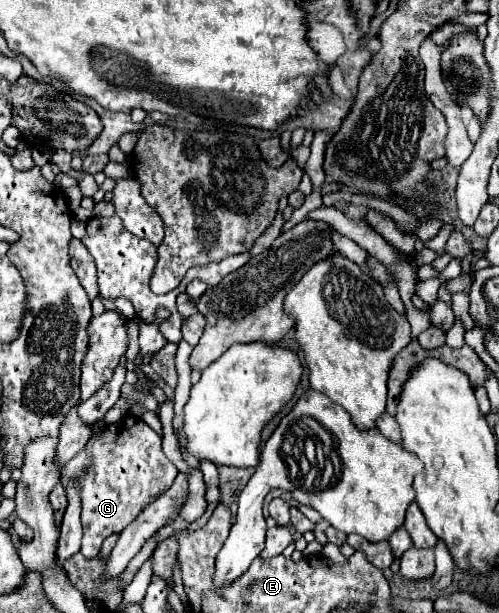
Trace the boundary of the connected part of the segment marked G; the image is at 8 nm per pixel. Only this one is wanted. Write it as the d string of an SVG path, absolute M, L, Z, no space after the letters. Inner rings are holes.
M125 416L119 422L105 426L97 438L91 438L87 446L65 464L63 480L69 482L75 474L79 474L83 502L81 554L85 558L95 558L107 536L119 534L145 510L145 506L171 488L177 468L163 454L161 436L157 436L141 418Z

